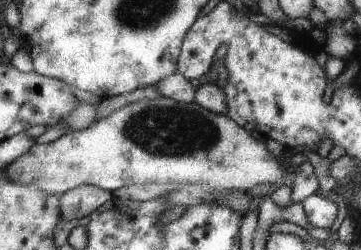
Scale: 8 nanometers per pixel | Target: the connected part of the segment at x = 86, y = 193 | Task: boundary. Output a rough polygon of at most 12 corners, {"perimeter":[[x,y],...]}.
{"perimeter":[[81,185],[61,196],[65,221],[85,218],[115,194]]}

